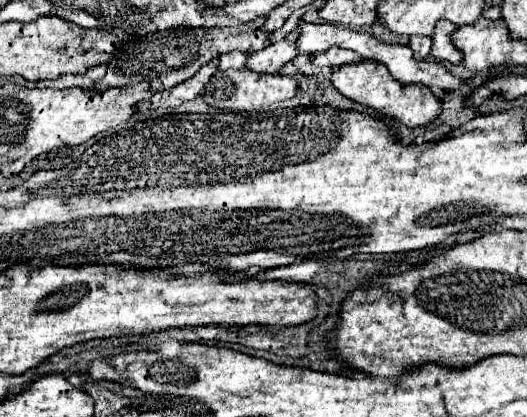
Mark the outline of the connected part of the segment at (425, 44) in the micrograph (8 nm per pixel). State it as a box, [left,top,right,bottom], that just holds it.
[409,36,431,60]

